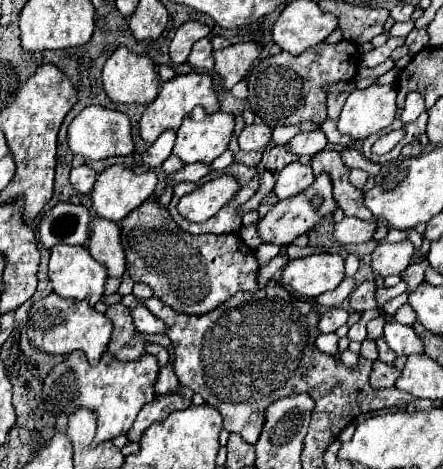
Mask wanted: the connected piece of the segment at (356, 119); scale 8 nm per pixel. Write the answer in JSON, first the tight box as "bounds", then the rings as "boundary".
{"bounds":[337,85,397,141],"boundary":[[[371,85],[367,89],[355,89],[349,93],[337,129],[349,135],[353,141],[365,139],[393,123],[397,113],[395,85]]]}

